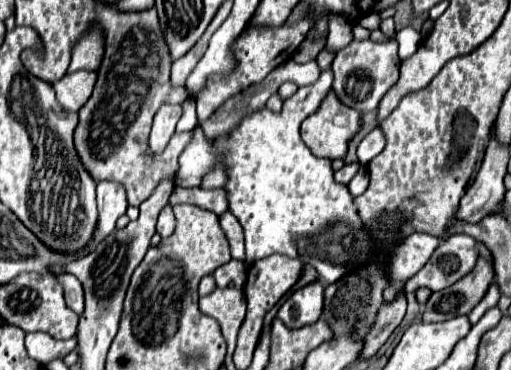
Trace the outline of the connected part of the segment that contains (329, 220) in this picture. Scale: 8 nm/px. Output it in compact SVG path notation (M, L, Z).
M322 71L320 79L312 85L300 87L290 99L284 101L284 107L280 113L272 113L266 107L258 113L252 113L246 117L240 127L224 137L218 145L208 143L202 135L202 129L194 131L194 139L188 143L186 151L180 155L180 169L176 175L176 185L178 187L198 187L206 171L214 165L216 157L222 155L226 165L228 165L228 183L224 185L228 191L228 209L238 217L240 225L244 227L244 237L246 237L246 261L254 263L258 259L264 259L274 253L288 255L292 259L302 259L302 263L312 265L320 279L324 283L334 283L342 275L346 275L354 265L366 263L370 257L368 251L372 247L368 235L364 233L362 221L356 213L356 207L352 205L352 195L346 185L336 183L332 177L332 167L330 159L320 159L316 157L306 143L300 139L300 123L314 113L314 109L320 107L324 97L332 89L332 71Z

